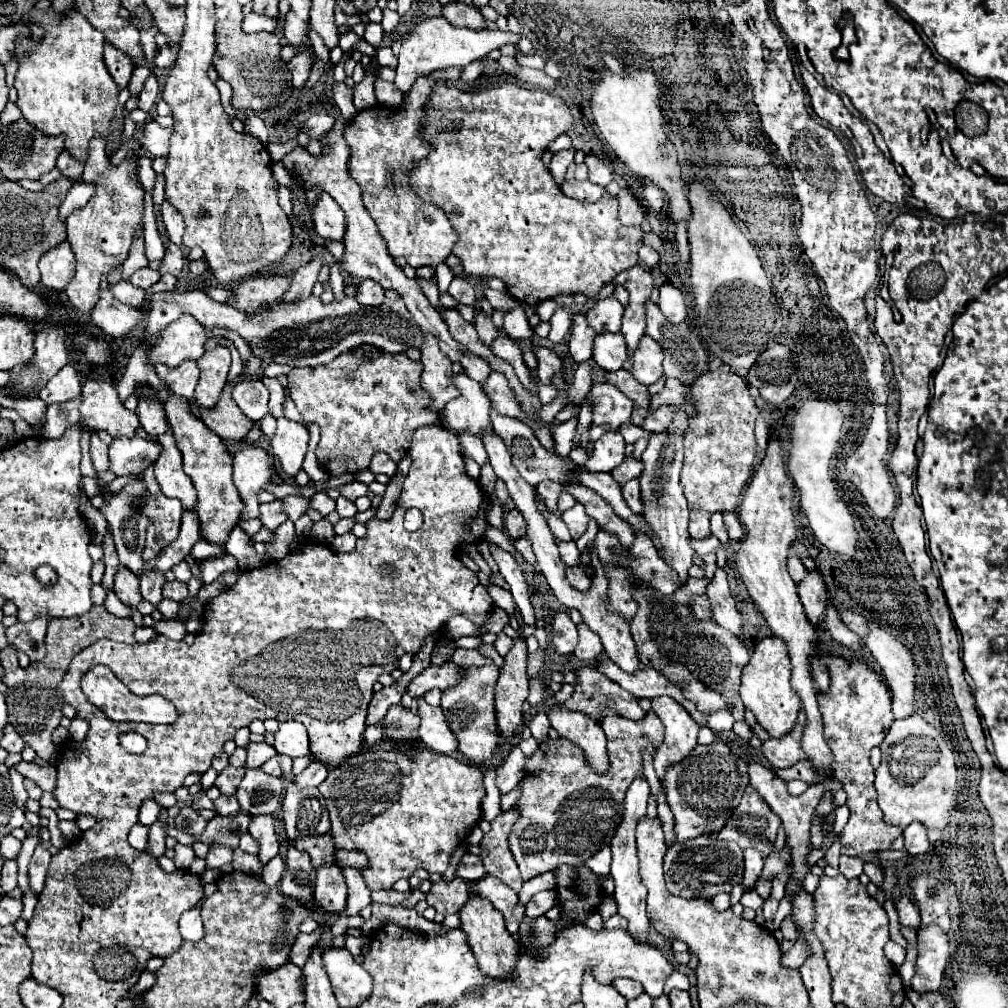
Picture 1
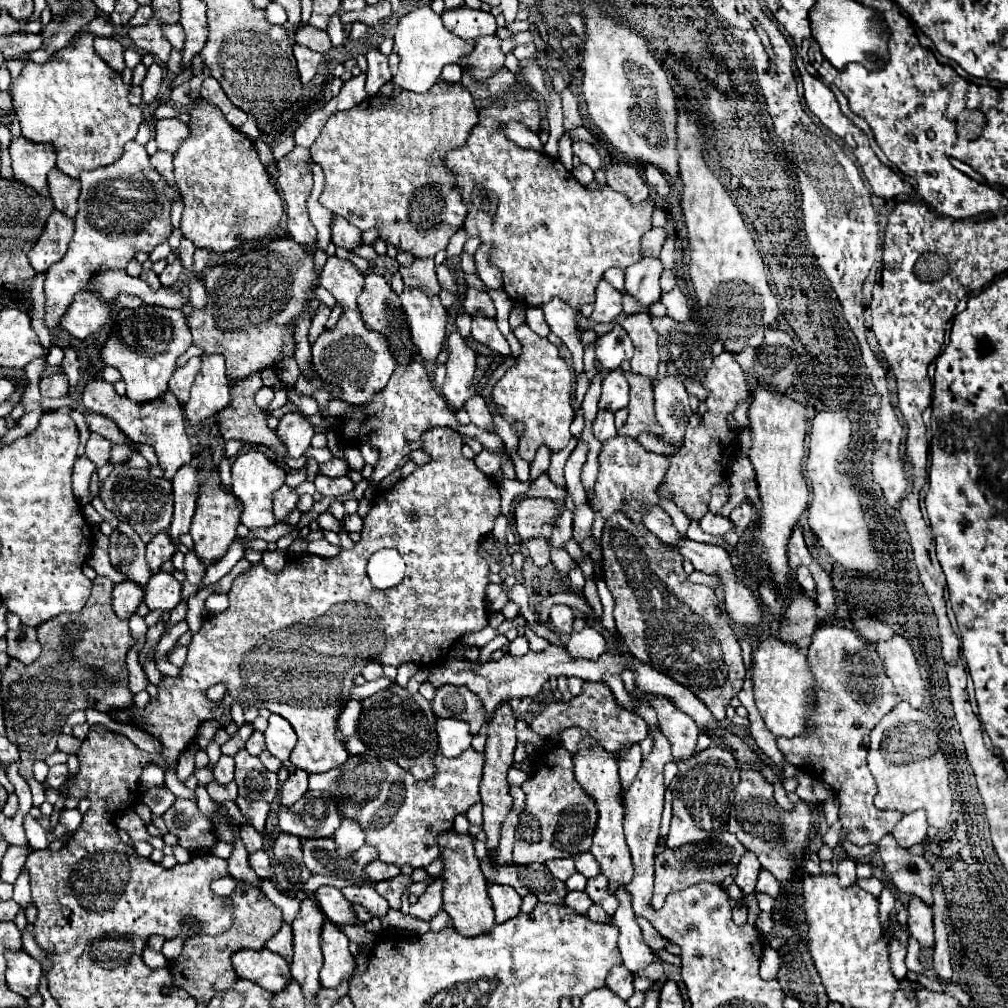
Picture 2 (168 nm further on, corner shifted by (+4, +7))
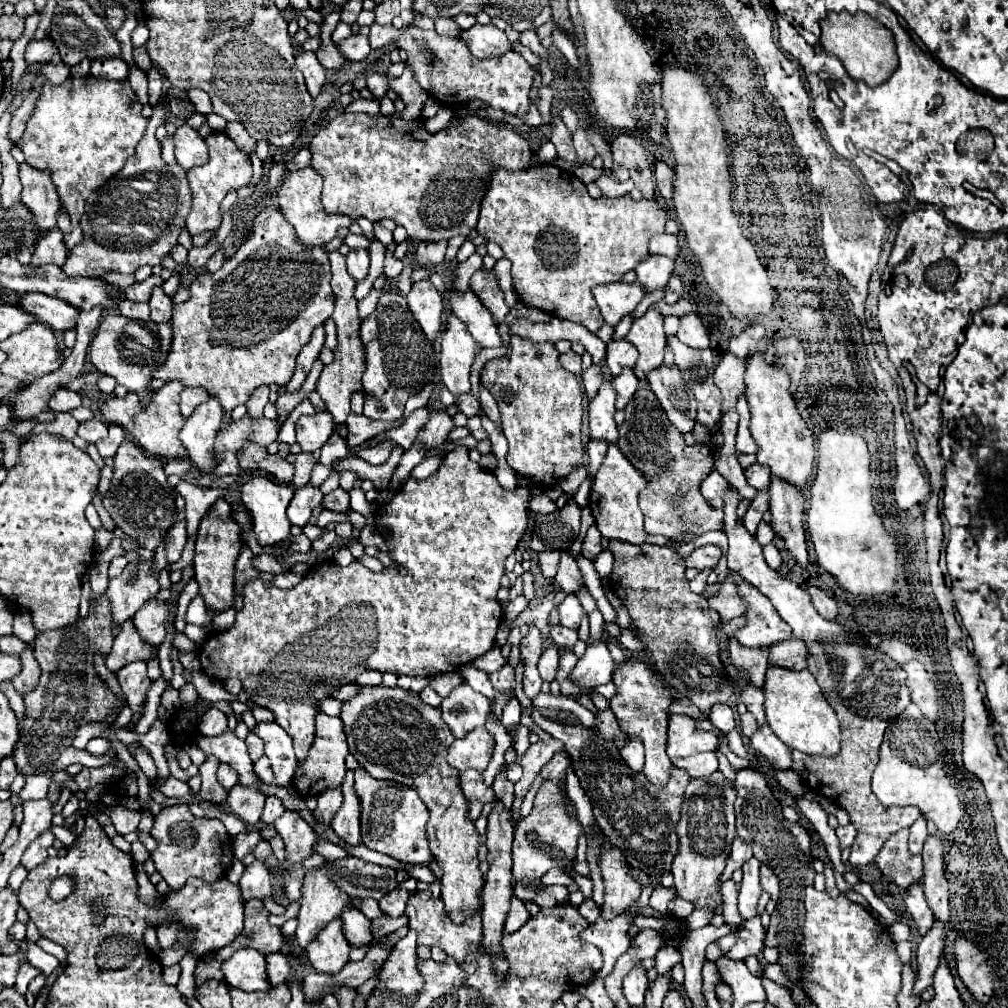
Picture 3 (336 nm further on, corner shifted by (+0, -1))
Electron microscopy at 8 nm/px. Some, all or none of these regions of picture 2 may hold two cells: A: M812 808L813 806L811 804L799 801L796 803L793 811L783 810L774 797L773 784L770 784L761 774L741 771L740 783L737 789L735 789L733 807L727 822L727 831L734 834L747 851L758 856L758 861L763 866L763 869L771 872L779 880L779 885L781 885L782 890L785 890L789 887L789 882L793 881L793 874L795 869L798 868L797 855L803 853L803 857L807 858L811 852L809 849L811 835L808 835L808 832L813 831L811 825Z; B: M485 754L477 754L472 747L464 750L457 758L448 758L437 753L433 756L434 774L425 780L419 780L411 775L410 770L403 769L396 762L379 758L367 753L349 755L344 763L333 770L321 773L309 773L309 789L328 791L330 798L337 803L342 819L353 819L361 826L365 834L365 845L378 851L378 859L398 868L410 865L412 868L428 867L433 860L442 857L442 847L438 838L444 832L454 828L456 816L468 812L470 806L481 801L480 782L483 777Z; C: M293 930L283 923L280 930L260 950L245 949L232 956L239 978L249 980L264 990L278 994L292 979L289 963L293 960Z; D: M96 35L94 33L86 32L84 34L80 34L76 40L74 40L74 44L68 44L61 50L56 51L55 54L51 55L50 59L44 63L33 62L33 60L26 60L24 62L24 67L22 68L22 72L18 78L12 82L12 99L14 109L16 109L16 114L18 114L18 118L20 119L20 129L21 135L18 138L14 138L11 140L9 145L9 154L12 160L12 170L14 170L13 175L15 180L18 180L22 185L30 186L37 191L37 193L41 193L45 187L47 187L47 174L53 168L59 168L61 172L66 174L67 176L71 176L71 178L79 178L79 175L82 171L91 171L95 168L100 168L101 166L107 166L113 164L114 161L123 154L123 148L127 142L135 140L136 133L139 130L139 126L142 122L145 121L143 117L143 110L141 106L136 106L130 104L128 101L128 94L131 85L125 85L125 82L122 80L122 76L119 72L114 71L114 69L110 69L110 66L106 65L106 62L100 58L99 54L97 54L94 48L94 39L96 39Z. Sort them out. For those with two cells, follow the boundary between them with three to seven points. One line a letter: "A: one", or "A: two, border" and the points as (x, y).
A: one
B: one
C: two, border (265, 948), (278, 953), (288, 963)
D: two, border (22, 136), (30, 141), (47, 141), (54, 149), (56, 166)

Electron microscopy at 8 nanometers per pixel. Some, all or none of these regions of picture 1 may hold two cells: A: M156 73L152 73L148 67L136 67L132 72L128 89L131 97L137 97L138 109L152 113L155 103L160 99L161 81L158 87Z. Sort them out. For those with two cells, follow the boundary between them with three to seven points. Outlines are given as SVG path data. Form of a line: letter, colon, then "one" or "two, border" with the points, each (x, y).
A: two, border (151, 72), (145, 79), (138, 97)

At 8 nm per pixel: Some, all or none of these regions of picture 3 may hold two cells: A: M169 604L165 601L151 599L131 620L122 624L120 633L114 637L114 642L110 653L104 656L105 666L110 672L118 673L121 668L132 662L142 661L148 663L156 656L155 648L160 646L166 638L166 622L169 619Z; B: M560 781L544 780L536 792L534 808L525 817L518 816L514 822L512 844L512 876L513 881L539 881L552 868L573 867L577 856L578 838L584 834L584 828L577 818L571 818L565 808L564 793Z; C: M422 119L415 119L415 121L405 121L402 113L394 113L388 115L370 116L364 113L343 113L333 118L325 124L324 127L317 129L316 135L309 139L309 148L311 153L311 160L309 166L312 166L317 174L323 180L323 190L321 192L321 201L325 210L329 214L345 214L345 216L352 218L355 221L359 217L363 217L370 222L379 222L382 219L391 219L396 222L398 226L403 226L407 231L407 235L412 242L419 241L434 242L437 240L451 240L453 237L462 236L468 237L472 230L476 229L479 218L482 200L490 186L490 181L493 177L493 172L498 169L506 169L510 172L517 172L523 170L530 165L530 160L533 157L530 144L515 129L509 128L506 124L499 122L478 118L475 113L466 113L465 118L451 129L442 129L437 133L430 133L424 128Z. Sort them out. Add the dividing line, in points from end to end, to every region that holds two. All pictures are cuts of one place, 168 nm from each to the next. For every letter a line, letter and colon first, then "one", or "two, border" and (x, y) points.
A: two, border (131, 620), (139, 636), (154, 648)
B: one
C: one

